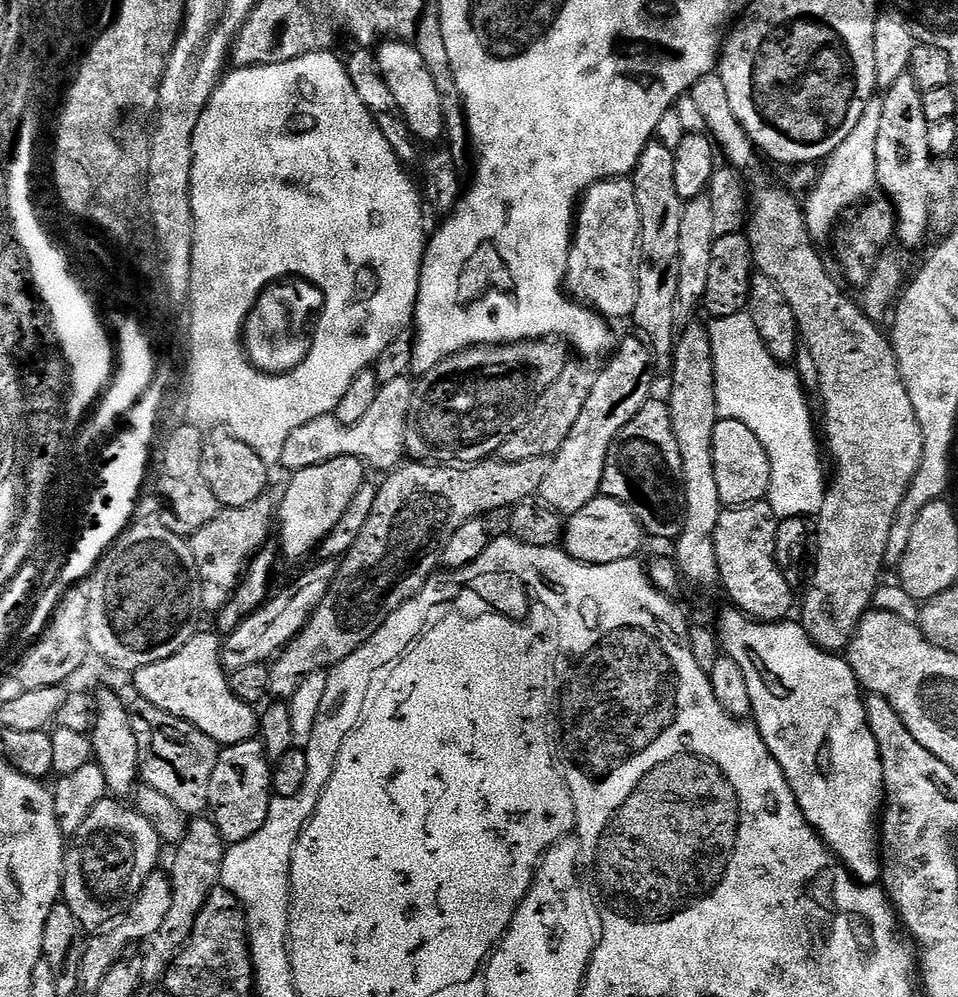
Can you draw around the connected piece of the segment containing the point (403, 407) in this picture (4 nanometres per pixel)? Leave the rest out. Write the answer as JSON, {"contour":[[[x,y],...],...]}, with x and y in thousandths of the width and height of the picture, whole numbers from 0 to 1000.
{"contour":[[[425,378],[400,384],[394,390],[390,404],[382,411],[381,418],[372,424],[354,425],[350,416],[343,415],[311,427],[309,431],[322,431],[324,437],[322,453],[328,459],[328,466],[334,466],[336,462],[344,462],[351,458],[363,457],[382,464],[386,469],[388,467],[399,471],[398,473],[410,472],[416,468],[424,455],[422,452],[424,423],[431,388],[431,384]]]}

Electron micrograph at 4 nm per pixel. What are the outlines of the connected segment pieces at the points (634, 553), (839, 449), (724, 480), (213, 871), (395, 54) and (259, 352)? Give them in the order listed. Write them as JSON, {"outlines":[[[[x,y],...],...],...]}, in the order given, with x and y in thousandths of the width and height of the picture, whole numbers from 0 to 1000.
{"outlines":[[[[623,497],[608,512],[592,519],[587,539],[587,549],[593,557],[609,566],[636,566],[646,562],[667,559],[668,549],[674,543],[672,529],[652,506],[636,497]]],[[[854,393],[854,397],[860,404],[858,433],[864,436],[862,453],[868,456],[868,471],[866,467],[858,512],[850,526],[850,569],[838,591],[839,611],[834,621],[854,649],[861,654],[877,656],[884,651],[899,619],[911,609],[910,597],[919,582],[919,570],[924,569],[925,544],[937,508],[962,461],[965,440],[950,395],[946,393]]],[[[748,420],[743,440],[743,458],[745,459],[745,483],[749,483],[753,507],[786,506],[788,502],[801,498],[804,487],[804,459],[795,447],[795,443],[791,443],[787,431],[783,431],[783,427],[775,427],[775,423],[769,421]]],[[[200,820],[195,823],[192,840],[183,848],[184,860],[180,863],[177,882],[180,887],[180,900],[177,913],[170,922],[169,929],[159,939],[153,948],[154,956],[149,956],[151,984],[166,984],[175,974],[185,955],[192,950],[203,931],[203,925],[215,905],[215,901],[230,887],[230,874],[236,854],[236,844],[231,841],[225,826],[219,820]]],[[[401,42],[391,49],[390,59],[397,76],[407,86],[409,103],[427,133],[435,141],[460,139],[463,136],[461,105],[457,102],[457,90],[453,90],[453,78],[445,70],[445,62],[441,62],[441,54],[426,42]]],[[[277,292],[255,322],[253,346],[265,369],[281,375],[304,373],[322,356],[324,341],[317,333],[317,313],[305,293]]]]}

